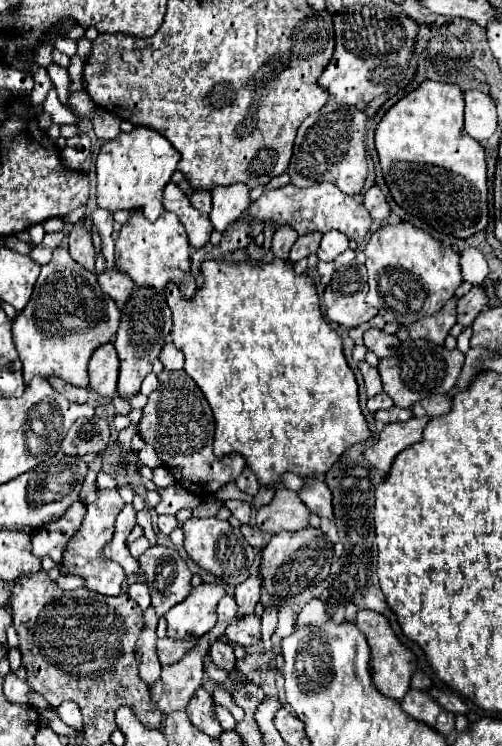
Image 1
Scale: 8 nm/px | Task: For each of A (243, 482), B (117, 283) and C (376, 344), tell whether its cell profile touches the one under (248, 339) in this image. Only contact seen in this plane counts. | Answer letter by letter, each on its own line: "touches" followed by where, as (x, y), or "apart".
A: touches (255, 474)
B: apart
C: apart

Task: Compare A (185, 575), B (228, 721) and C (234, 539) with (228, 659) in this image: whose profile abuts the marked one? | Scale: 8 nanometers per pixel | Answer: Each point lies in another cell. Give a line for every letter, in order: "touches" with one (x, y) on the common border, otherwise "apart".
A: apart
B: apart
C: apart

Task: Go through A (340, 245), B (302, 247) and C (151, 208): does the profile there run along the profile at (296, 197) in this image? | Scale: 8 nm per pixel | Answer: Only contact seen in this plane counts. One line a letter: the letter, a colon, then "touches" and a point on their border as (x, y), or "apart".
A: touches (340, 231)
B: touches (312, 230)
C: apart

